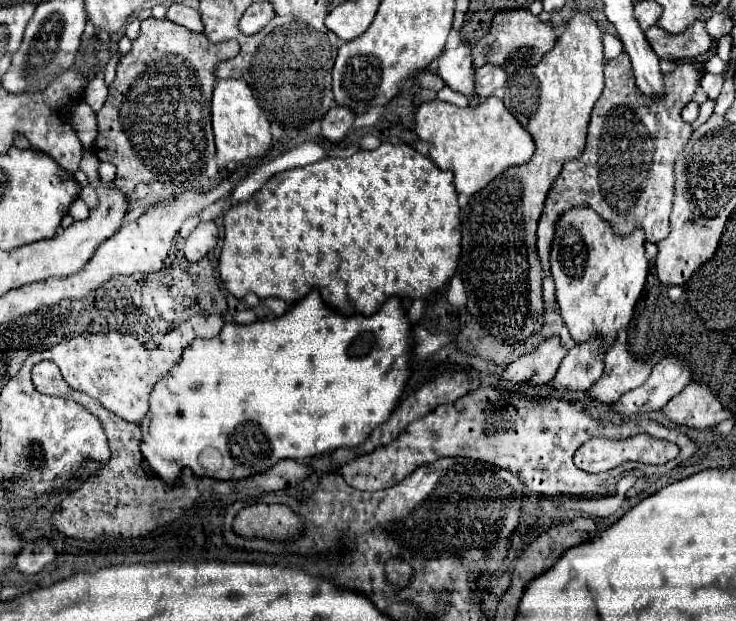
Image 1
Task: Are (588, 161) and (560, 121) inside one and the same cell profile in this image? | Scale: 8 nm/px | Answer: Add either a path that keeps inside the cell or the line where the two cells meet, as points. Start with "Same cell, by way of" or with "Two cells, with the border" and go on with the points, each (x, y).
Two cells, with the border (547, 197), (553, 182), (558, 178), (562, 170), (563, 164), (567, 160), (580, 157), (583, 153), (589, 118), (593, 106), (600, 98), (604, 88)

